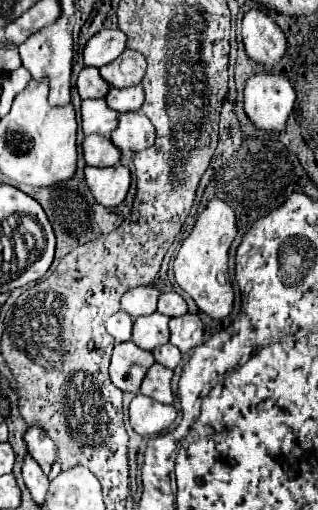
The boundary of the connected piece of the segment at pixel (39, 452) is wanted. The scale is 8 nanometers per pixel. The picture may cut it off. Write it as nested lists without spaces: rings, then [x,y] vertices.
[[[30,426],[26,430],[26,434],[24,434],[24,440],[28,444],[28,452],[42,466],[44,474],[48,474],[50,468],[52,468],[52,462],[56,458],[56,446],[54,446],[54,442],[38,426]]]

